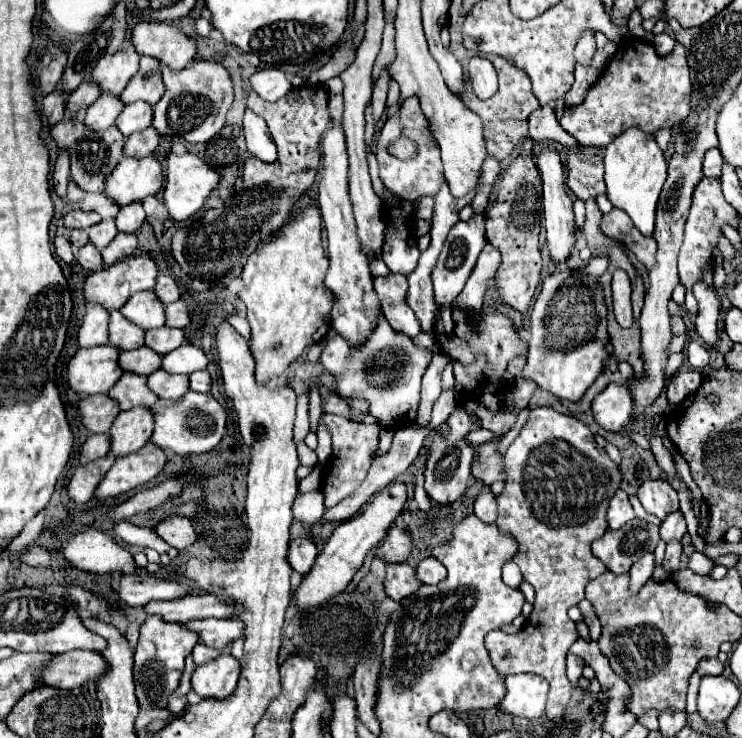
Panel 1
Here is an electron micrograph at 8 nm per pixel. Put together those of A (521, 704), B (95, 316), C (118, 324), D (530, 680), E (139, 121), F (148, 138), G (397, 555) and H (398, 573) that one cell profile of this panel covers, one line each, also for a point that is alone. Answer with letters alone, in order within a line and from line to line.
A D
B
C
E
F
G
H

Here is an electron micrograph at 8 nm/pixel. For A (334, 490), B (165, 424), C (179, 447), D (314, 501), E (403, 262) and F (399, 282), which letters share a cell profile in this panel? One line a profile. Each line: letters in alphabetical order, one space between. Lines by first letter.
A
B C
D
E
F

